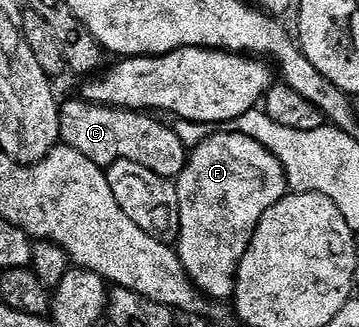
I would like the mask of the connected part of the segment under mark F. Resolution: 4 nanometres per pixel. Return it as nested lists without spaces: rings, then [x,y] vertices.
[[[212,132],[207,139],[200,143],[191,151],[192,155],[187,156],[183,163],[183,170],[178,178],[175,179],[176,186],[176,206],[175,217],[178,219],[178,231],[180,235],[174,241],[174,249],[180,256],[180,263],[184,266],[184,272],[188,275],[191,282],[196,285],[197,290],[209,299],[216,298],[231,299],[233,290],[236,289],[236,273],[238,272],[238,264],[242,260],[242,256],[246,252],[246,248],[250,244],[250,240],[254,236],[254,232],[258,228],[258,220],[262,220],[262,216],[266,216],[266,212],[270,212],[270,208],[274,208],[274,204],[278,204],[278,200],[282,200],[284,195],[289,193],[290,187],[288,178],[284,172],[283,164],[271,154],[267,148],[263,147],[258,141],[251,139],[250,136],[240,134],[230,134],[227,132]]]

